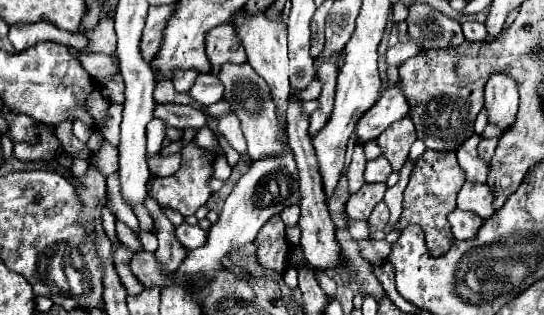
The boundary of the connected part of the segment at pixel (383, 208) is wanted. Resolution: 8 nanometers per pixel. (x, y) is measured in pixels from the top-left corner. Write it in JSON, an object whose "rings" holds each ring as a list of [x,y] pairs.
{"rings":[[[381,200],[381,202],[373,208],[373,212],[371,212],[371,216],[369,216],[369,224],[371,224],[373,228],[383,230],[383,228],[387,226],[387,220],[389,220],[389,208],[387,208],[387,204]]]}

